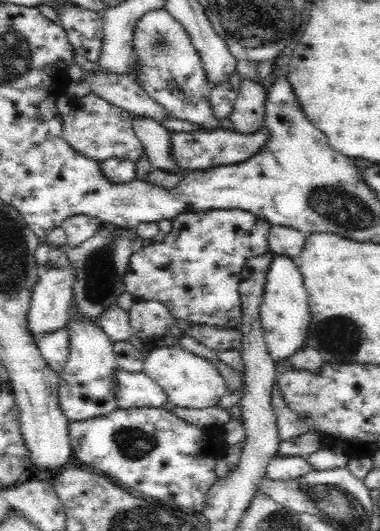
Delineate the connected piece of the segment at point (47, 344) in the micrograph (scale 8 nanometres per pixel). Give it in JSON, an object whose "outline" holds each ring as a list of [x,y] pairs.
{"outline":[[[61,327],[61,329],[55,329],[51,333],[39,333],[36,344],[46,362],[59,373],[70,352],[68,329]]]}

